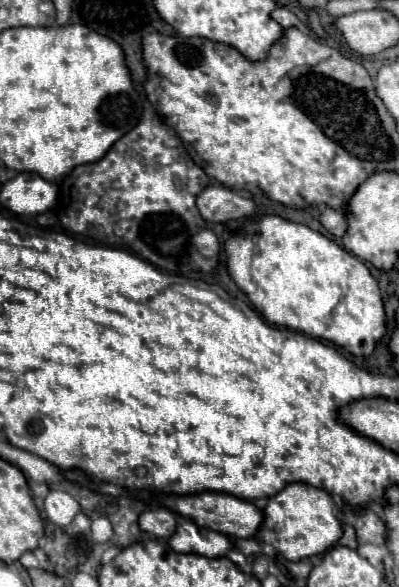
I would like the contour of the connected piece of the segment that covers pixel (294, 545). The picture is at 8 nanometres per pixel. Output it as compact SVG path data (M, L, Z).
M296 482L288 484L270 498L268 506L264 508L264 522L256 538L260 542L272 544L286 560L298 562L302 558L322 554L334 546L342 538L342 518L344 512L334 506L334 500L326 490Z

